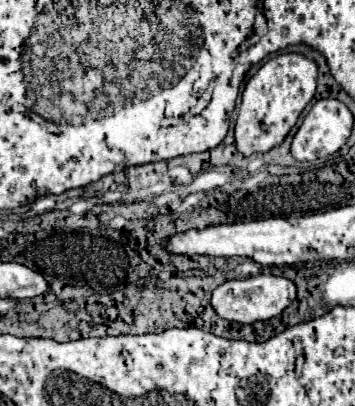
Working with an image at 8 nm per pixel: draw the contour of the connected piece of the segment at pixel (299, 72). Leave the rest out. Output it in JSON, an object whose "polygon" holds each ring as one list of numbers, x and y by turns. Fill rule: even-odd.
{"polygon":[[296,52,274,56,262,64,242,92,242,104,236,118,236,146,244,156,268,152,270,148,282,144,290,128,296,124,300,112,314,96,316,76,316,62]]}

